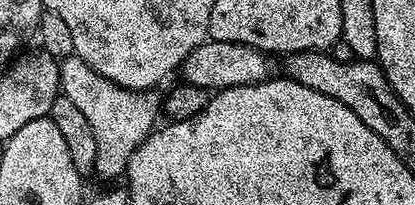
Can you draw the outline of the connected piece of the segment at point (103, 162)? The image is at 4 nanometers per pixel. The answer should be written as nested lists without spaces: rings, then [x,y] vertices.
[[[79,55],[68,56],[59,62],[58,67],[61,94],[76,104],[96,136],[94,175],[102,179],[125,176],[132,153],[136,153],[138,146],[155,130],[154,118],[160,115],[159,108],[158,111],[154,108],[149,94],[130,91],[127,87],[108,81],[108,77],[100,77],[100,73],[96,73],[96,69],[87,65]]]

